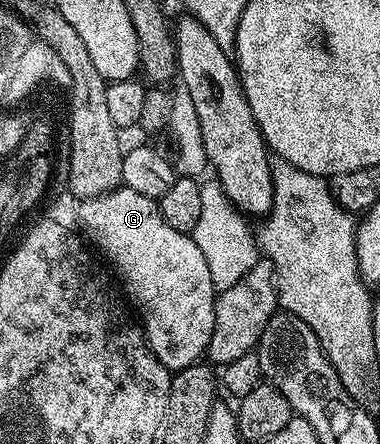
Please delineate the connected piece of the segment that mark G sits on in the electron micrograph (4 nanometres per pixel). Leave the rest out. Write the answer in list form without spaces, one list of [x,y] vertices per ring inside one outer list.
[[[121,185],[105,195],[83,200],[79,206],[83,234],[112,262],[124,282],[123,294],[144,310],[142,330],[154,357],[173,373],[197,362],[207,352],[214,333],[218,296],[202,249],[191,235],[166,225],[157,200],[142,197],[129,187]]]

